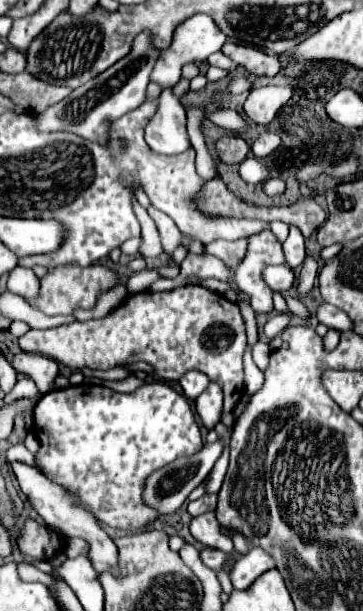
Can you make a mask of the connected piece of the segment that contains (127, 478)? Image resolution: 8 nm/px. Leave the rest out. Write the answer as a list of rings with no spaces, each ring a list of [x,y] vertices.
[[[151,381],[135,393],[117,393],[103,385],[53,389],[39,397],[33,419],[33,433],[41,443],[35,461],[43,473],[89,505],[101,523],[123,531],[159,517],[141,503],[143,481],[155,469],[203,447],[189,401],[161,381]]]

